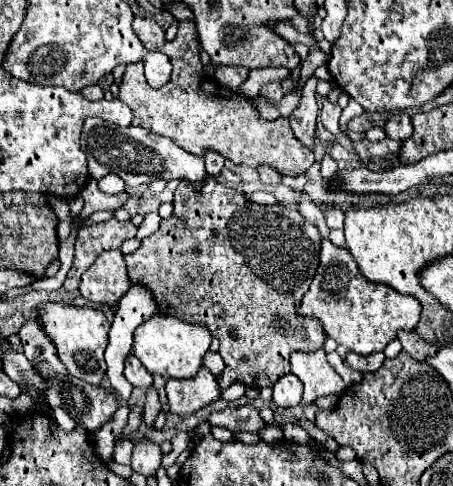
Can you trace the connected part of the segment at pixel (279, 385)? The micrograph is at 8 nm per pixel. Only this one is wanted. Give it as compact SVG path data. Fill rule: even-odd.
M292 373L280 377L274 387L272 387L274 395L272 395L272 401L278 405L278 407L294 407L300 403L302 399L302 387L300 387L300 379Z

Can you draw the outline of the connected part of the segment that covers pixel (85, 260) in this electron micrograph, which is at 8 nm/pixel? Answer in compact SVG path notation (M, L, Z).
M110 219L104 223L94 223L94 225L82 227L78 231L76 245L74 245L76 247L74 263L72 263L72 269L68 271L62 287L66 291L76 291L82 273L96 261L96 257L102 251L120 249L120 245L132 237L136 237L136 227L128 221L120 223L118 219Z

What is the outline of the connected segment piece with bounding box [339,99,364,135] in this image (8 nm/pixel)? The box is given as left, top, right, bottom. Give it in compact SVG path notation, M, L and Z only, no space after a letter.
M350 99L348 105L342 110L341 117L339 120L339 126L341 131L347 135L347 125L353 117L361 115L364 112L363 107L354 99Z

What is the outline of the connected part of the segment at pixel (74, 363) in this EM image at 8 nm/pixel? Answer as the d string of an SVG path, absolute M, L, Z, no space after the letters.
M46 303L40 313L40 321L44 325L44 331L54 341L58 349L58 357L66 365L68 373L98 387L106 375L104 351L108 347L108 329L110 329L110 321L106 319L106 315L100 309L92 309L92 307Z

